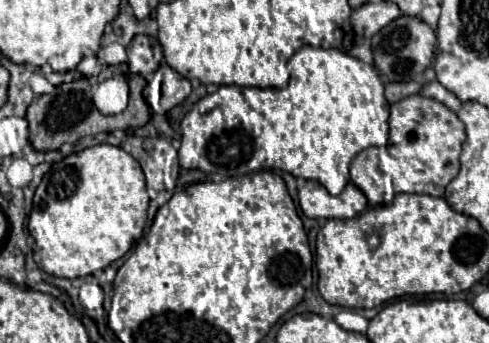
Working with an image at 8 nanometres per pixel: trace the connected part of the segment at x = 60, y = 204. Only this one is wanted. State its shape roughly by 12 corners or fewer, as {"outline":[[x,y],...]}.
{"outline":[[111,144],[43,176],[29,234],[47,274],[83,278],[141,238],[139,162]]}

